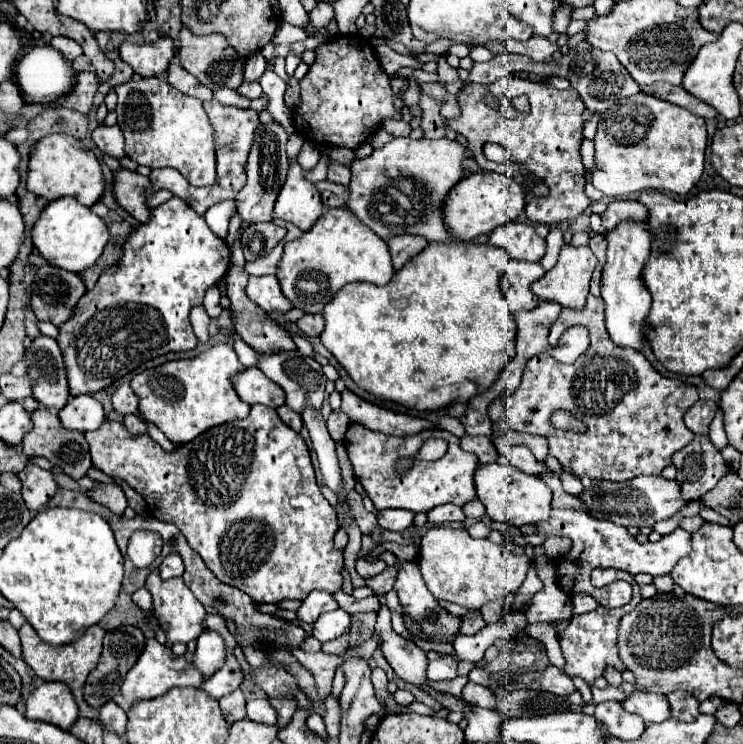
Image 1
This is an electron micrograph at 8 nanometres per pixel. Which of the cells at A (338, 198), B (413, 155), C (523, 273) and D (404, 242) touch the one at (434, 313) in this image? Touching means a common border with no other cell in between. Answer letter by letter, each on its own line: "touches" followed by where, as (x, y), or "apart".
A: apart
B: touches (445, 243)
C: touches (501, 288)
D: touches (412, 257)

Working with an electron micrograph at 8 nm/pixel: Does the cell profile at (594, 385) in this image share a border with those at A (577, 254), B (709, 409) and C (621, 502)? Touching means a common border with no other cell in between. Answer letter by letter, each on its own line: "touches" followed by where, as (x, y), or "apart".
A: touches (578, 308)
B: touches (685, 414)
C: touches (626, 479)

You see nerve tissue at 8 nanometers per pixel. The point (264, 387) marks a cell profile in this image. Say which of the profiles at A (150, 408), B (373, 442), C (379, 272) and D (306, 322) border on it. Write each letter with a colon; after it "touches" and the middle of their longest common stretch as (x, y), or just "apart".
A: touches (236, 391)
B: apart
C: apart
D: apart

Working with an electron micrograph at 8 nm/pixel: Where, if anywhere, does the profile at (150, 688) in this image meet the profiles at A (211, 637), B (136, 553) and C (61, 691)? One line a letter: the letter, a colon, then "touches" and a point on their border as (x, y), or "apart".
A: touches (198, 670)
B: apart
C: apart

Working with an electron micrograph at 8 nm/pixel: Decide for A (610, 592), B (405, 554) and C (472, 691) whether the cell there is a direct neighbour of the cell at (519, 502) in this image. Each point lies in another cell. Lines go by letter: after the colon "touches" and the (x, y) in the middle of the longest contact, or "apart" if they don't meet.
A: touches (547, 518)
B: apart
C: apart

